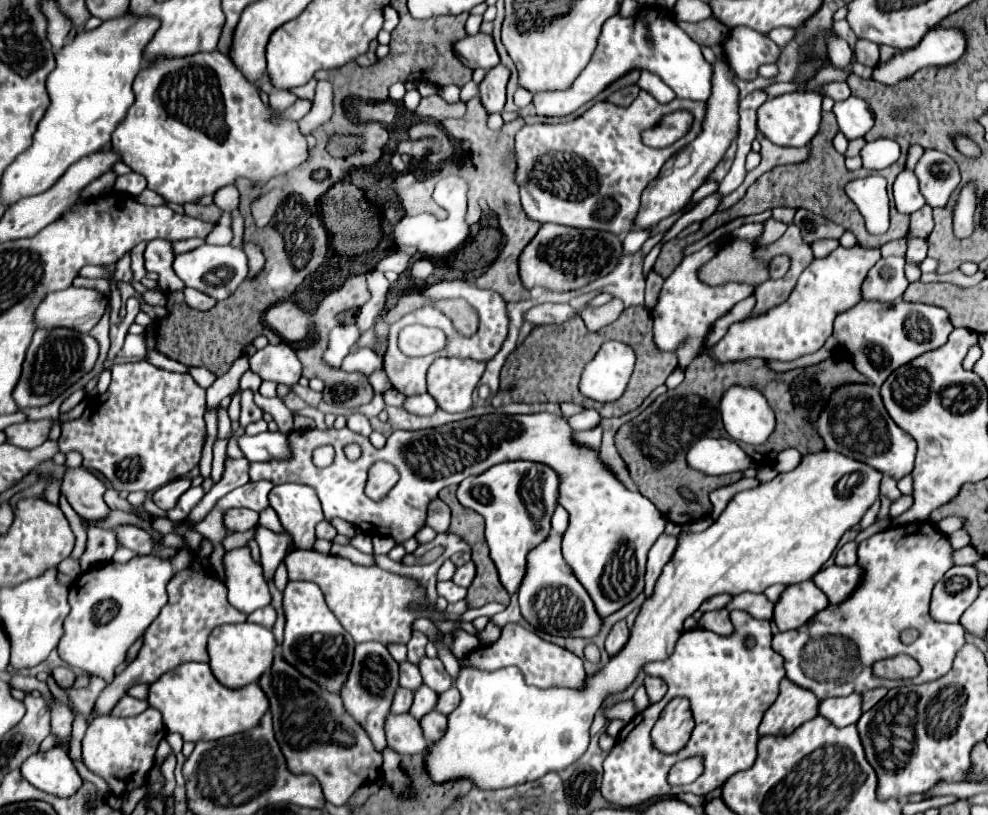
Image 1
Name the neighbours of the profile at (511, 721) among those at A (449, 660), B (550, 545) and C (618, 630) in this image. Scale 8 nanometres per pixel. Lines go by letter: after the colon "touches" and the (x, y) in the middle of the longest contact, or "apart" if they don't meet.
A: touches (457, 676)
B: apart
C: touches (624, 645)

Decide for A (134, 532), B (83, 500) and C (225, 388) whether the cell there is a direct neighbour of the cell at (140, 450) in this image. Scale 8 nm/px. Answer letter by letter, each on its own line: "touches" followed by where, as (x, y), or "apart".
A: apart
B: touches (93, 471)
C: touches (205, 399)

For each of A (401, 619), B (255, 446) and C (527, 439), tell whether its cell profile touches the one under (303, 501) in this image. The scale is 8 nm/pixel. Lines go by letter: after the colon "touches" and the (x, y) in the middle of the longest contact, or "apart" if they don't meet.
A: touches (304, 549)
B: apart
C: touches (306, 485)

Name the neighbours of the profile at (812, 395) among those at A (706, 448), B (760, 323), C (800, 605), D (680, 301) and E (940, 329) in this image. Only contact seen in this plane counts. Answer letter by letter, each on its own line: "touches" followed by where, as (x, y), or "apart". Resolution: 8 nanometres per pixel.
A: touches (699, 469)
B: touches (732, 360)
C: apart
D: touches (690, 362)
E: touches (857, 369)

